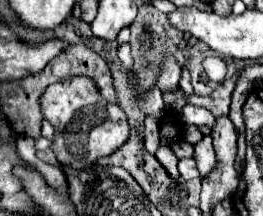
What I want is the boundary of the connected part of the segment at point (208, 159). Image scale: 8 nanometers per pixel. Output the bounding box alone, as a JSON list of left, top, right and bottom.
[194,136,218,178]

